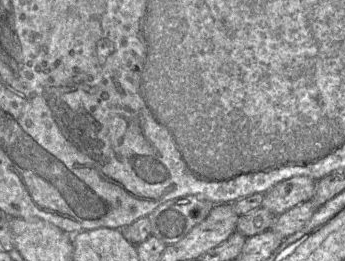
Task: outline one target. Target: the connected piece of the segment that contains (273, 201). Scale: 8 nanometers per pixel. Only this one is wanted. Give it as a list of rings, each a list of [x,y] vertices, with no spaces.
[[[295,176],[279,182],[264,194],[261,207],[275,216],[284,213],[298,204],[311,200],[315,183],[316,181],[307,176]]]

